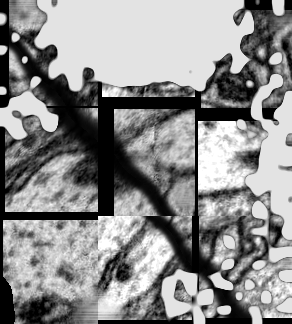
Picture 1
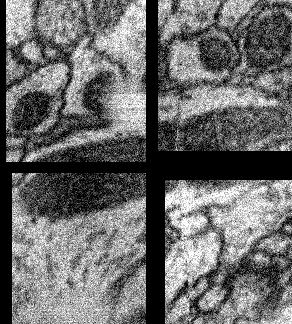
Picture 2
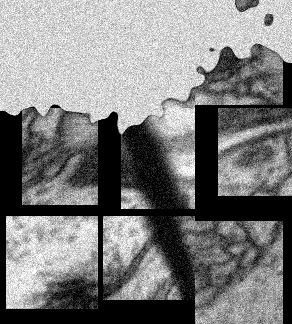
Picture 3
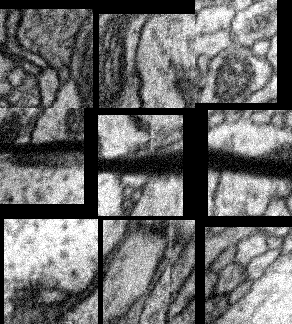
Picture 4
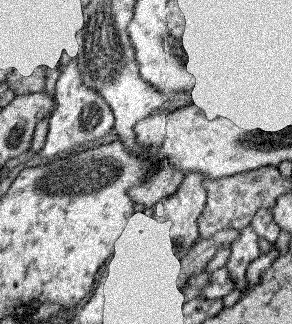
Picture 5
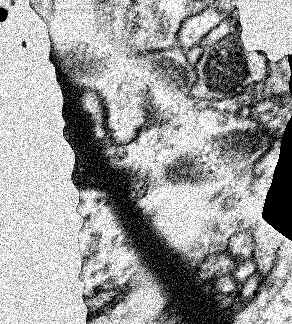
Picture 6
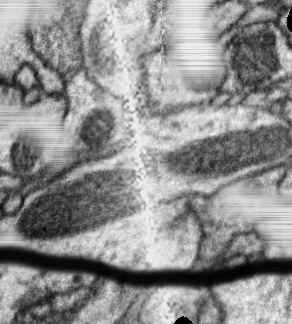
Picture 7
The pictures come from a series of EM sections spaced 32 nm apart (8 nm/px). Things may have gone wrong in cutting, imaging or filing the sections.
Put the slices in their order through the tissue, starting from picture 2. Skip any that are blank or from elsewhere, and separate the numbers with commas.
2, 7, 6, 3, 4, 5, 1

